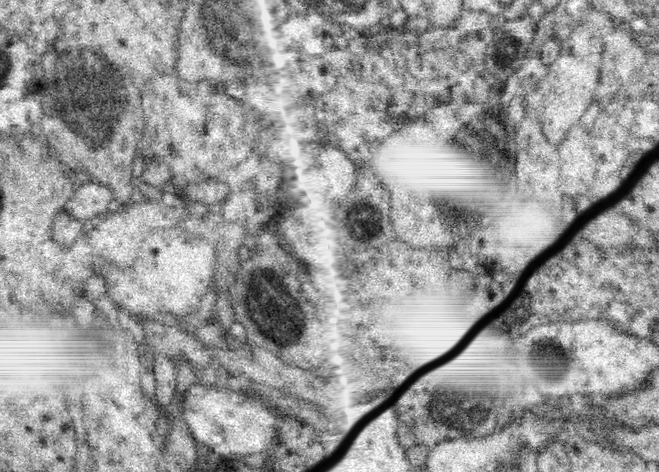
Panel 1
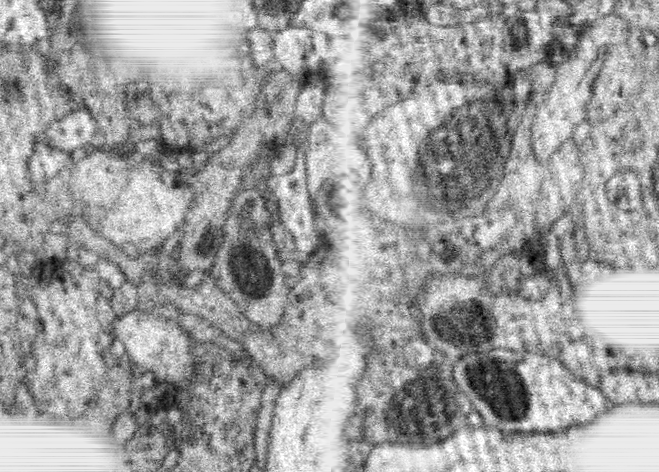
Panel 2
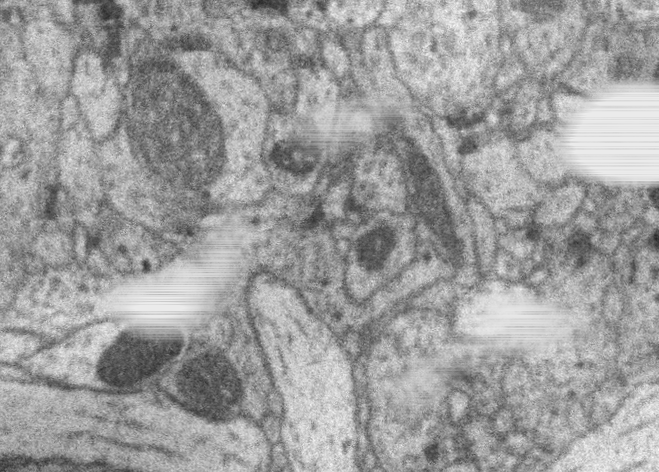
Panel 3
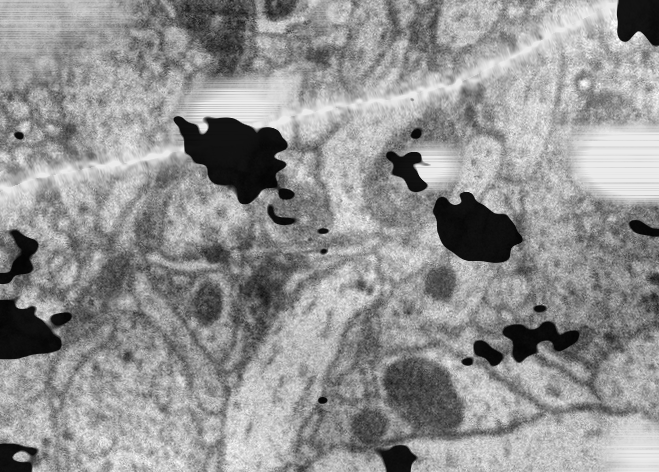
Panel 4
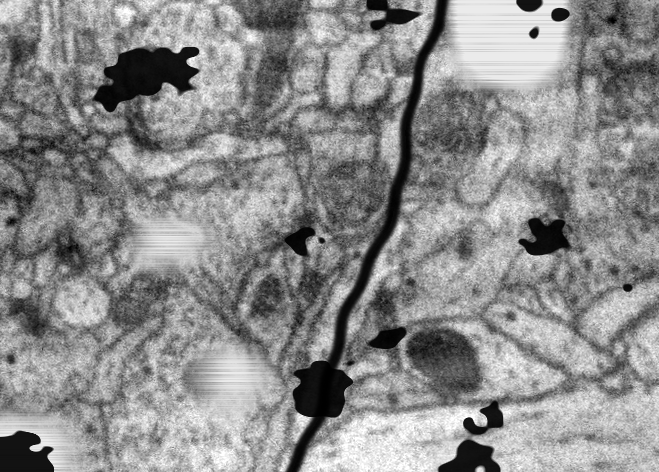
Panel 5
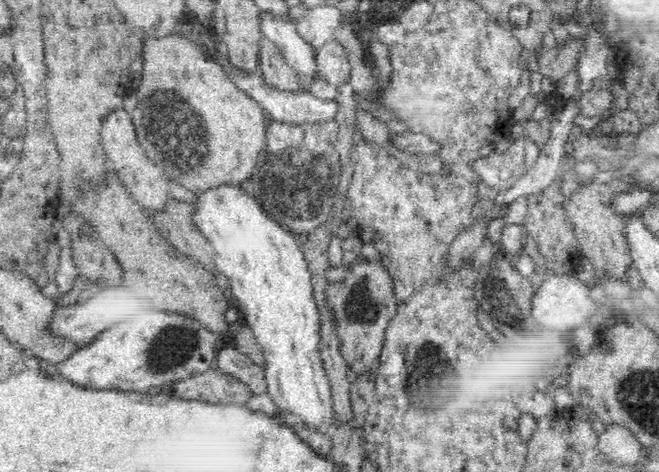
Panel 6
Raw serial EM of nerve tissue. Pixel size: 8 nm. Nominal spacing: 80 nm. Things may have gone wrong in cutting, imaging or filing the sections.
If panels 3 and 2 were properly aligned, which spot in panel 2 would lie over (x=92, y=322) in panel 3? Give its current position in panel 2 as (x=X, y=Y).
(x=544, y=352)

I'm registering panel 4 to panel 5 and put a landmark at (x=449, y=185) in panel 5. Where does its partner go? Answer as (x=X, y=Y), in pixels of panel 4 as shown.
(x=426, y=218)

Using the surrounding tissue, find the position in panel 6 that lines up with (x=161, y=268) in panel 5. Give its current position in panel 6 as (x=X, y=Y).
(x=477, y=267)

